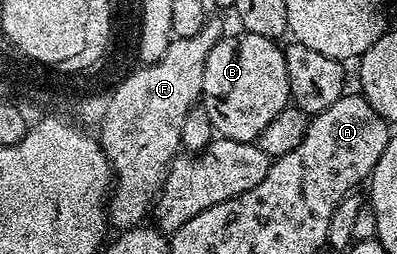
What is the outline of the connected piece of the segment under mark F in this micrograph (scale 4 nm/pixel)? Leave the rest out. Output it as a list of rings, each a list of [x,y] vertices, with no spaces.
[[[210,17],[199,36],[174,38],[161,59],[138,65],[138,70],[127,73],[108,95],[102,116],[105,134],[99,141],[115,179],[107,202],[107,218],[114,231],[131,230],[148,219],[145,217],[157,193],[162,193],[169,167],[182,149],[183,119],[201,97],[207,56],[222,36],[220,20]]]

